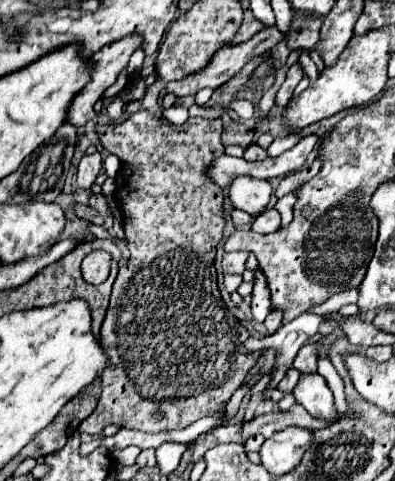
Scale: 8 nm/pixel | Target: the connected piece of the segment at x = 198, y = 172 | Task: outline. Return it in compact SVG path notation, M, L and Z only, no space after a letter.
M137 111L123 123L95 125L101 145L121 161L121 173L115 179L115 199L123 215L131 257L125 267L119 267L101 327L101 345L107 355L107 365L101 375L103 393L93 415L79 425L81 433L99 435L111 423L147 433L185 429L205 415L219 413L257 363L243 361L251 355L243 347L249 331L227 311L217 289L213 267L225 217L223 193L205 179L205 167L225 149L221 145L221 129L221 119L207 121L189 117L183 125L173 125L149 111Z

